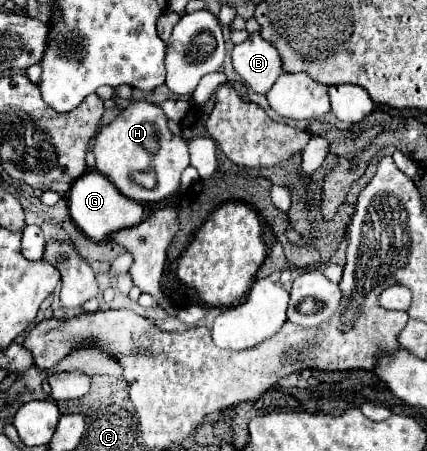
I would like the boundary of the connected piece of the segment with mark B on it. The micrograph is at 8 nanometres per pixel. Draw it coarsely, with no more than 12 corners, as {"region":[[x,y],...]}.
{"region":[[259,34],[235,44],[235,72],[257,94],[283,72],[279,52]]}

